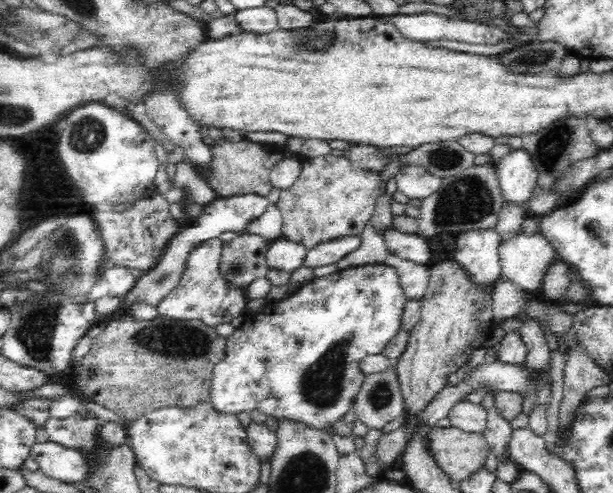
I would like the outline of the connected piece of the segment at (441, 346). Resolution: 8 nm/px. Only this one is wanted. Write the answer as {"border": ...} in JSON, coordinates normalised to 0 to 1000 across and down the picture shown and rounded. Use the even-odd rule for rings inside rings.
{"border":[[[741,529],[701,544],[698,588],[685,613],[687,645],[669,671],[661,712],[646,740],[662,817],[662,854],[729,785],[729,765],[754,746],[770,710],[793,702],[809,686],[812,665],[821,667],[821,680],[845,673],[852,665],[852,653],[840,645],[830,645],[821,659],[804,659],[803,592],[785,592],[772,582]]]}

